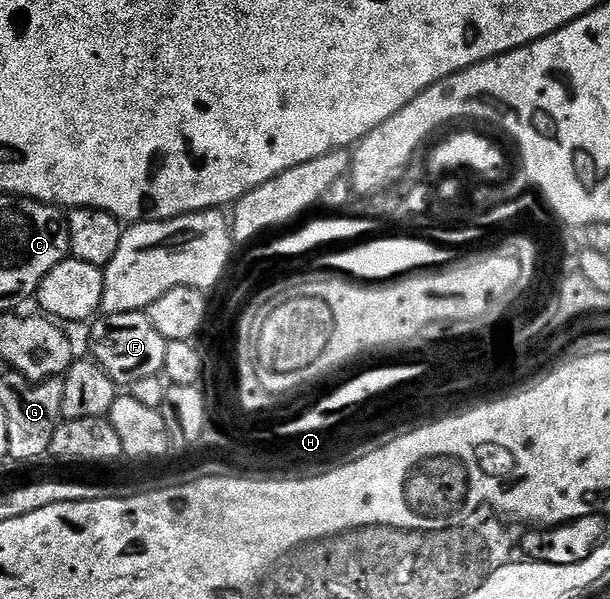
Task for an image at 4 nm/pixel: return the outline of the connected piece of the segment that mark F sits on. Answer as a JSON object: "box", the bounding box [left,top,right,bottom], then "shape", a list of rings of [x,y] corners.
{"box":[90,311,168,386],"shape":[[[146,311],[103,314],[91,326],[90,355],[106,369],[116,385],[129,386],[141,378],[157,376],[164,371],[168,341],[161,330],[153,326]]]}

